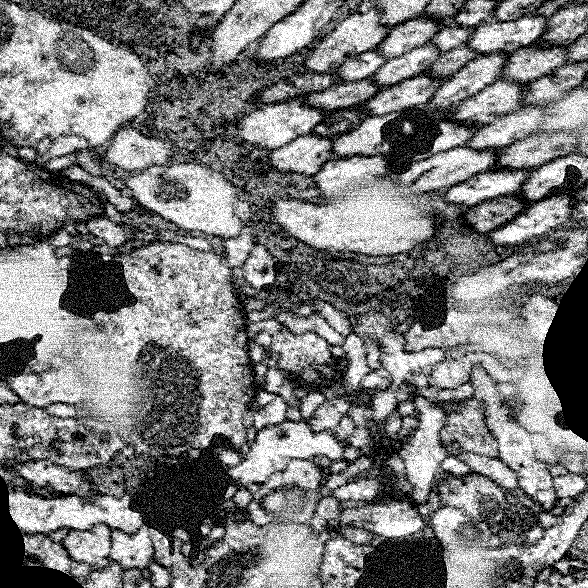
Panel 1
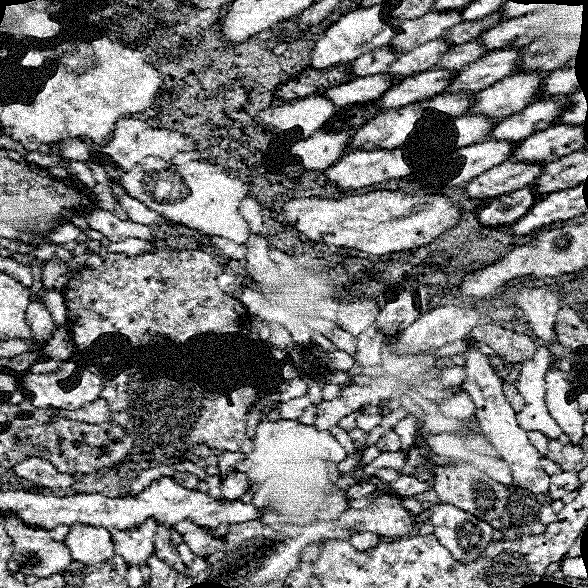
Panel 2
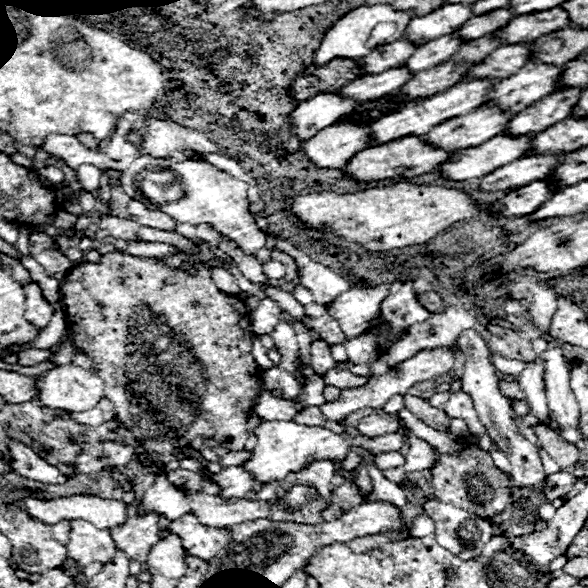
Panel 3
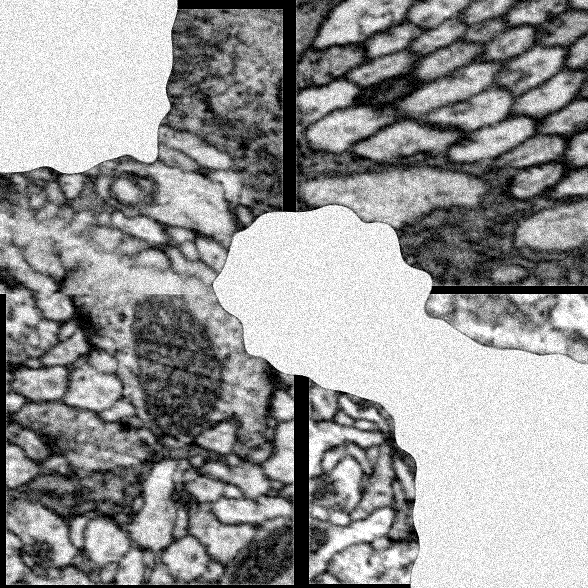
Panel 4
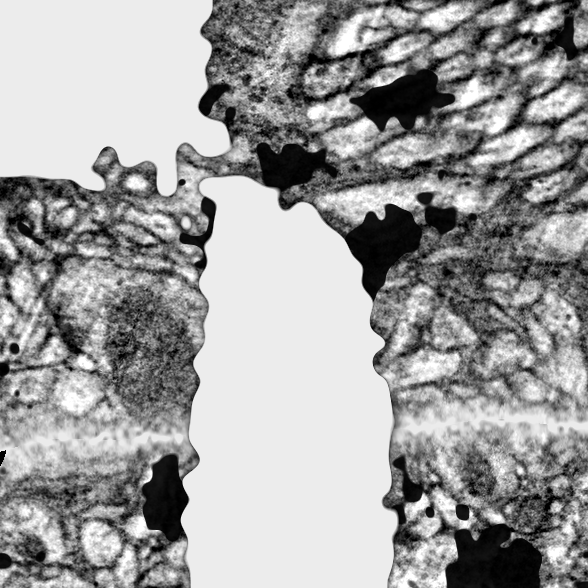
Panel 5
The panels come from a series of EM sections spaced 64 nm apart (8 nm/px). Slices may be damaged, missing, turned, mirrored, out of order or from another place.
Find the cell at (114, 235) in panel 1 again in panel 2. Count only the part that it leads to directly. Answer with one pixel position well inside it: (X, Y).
(109, 225)

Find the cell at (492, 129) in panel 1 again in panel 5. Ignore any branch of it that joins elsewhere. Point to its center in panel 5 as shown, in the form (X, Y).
(576, 94)

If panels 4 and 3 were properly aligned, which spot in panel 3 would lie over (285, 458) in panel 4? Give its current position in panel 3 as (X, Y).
(270, 459)

